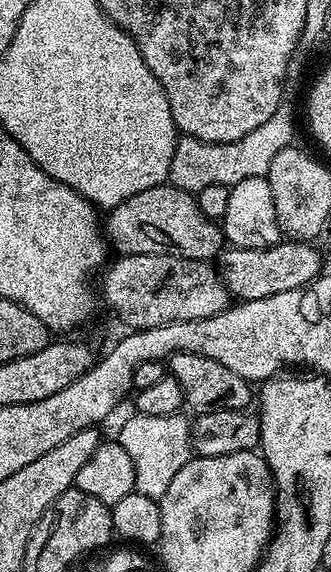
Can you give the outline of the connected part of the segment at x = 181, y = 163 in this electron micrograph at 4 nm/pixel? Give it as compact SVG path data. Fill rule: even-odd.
M281 105L278 111L266 119L264 124L240 140L228 144L214 144L210 141L193 137L179 136L176 141L174 156L168 172L169 184L191 193L200 192L203 187L227 185L229 187L242 179L265 177L270 163L278 151L291 146L294 135L294 117L288 105Z

